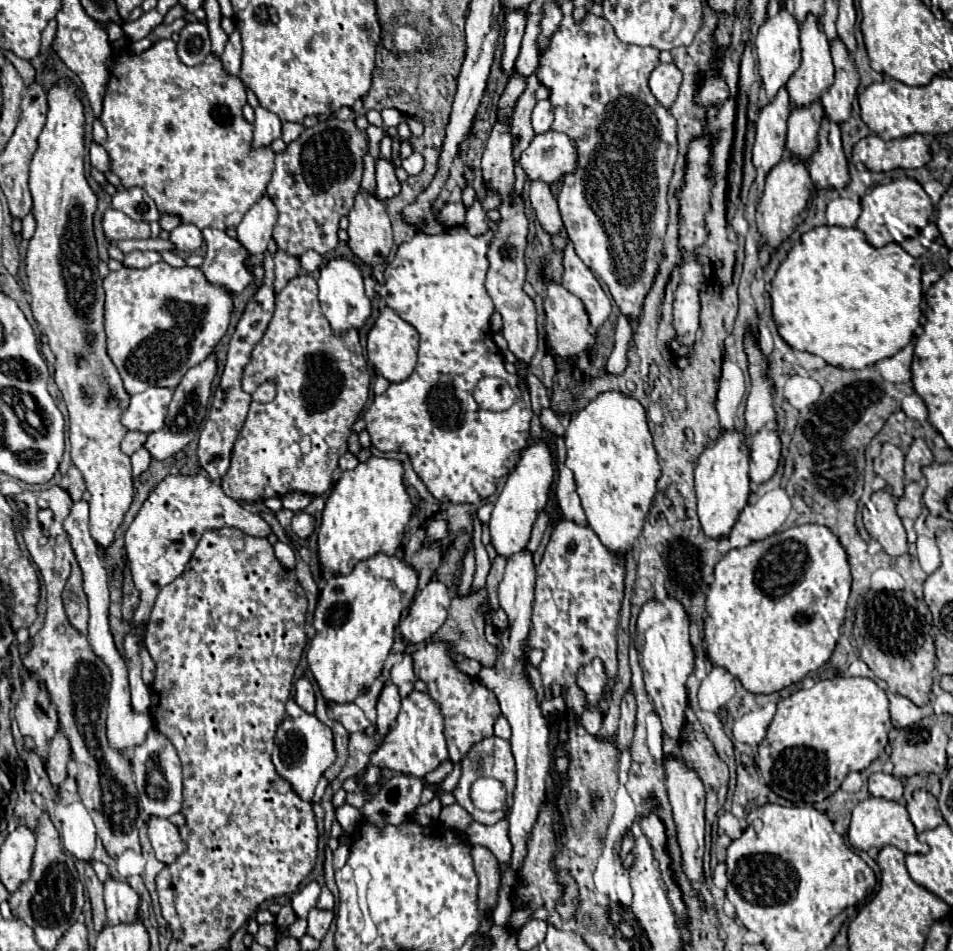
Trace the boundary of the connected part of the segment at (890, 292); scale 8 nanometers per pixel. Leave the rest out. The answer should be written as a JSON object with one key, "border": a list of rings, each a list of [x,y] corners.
{"border":[[[819,226],[803,234],[787,254],[775,274],[771,298],[779,336],[791,348],[821,356],[831,366],[861,370],[897,354],[913,340],[921,318],[921,264],[895,242],[875,248],[857,228]]]}

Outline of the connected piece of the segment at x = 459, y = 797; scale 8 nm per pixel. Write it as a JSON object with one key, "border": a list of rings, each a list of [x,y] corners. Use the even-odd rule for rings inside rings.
{"border":[[[491,736],[491,738],[485,738],[481,742],[477,742],[467,754],[465,758],[461,760],[461,780],[457,784],[457,788],[453,790],[453,796],[455,800],[473,816],[473,820],[477,820],[479,824],[493,825],[497,823],[502,817],[505,816],[503,811],[495,812],[481,812],[481,810],[473,806],[471,798],[469,798],[469,790],[471,790],[471,784],[481,778],[481,776],[491,776],[491,778],[497,778],[503,782],[503,786],[507,788],[507,795],[511,795],[511,806],[513,805],[513,792],[516,785],[516,770],[515,760],[513,760],[513,754],[511,754],[511,744],[509,740],[503,740],[499,736]]]}

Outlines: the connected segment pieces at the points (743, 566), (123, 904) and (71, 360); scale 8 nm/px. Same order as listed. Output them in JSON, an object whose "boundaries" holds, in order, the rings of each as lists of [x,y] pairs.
{"boundaries":[[[[803,524],[803,526],[795,526],[783,532],[777,532],[765,540],[759,540],[757,544],[749,544],[745,548],[733,548],[733,552],[727,552],[721,562],[715,566],[715,582],[709,588],[707,594],[707,620],[705,620],[705,642],[709,648],[709,658],[713,664],[723,666],[725,670],[729,670],[735,678],[741,680],[743,688],[755,694],[771,694],[771,692],[779,692],[795,682],[799,682],[807,672],[821,668],[829,658],[831,652],[841,636],[841,624],[845,618],[845,608],[847,608],[847,600],[849,600],[849,590],[851,590],[851,572],[849,572],[849,562],[847,562],[847,552],[845,548],[841,548],[841,542],[837,540],[837,536],[819,524]]],[[[109,878],[105,882],[105,906],[107,924],[133,924],[137,920],[139,896],[129,884]]],[[[65,80],[53,86],[47,98],[47,122],[37,140],[39,148],[31,160],[29,178],[37,228],[25,256],[27,292],[31,294],[33,318],[41,334],[49,338],[49,346],[57,358],[55,382],[69,410],[71,460],[73,466],[83,472],[91,494],[91,536],[105,550],[113,544],[115,532],[133,500],[131,462],[129,456],[119,450],[119,442],[127,434],[127,428],[121,424],[121,414],[129,406],[129,394],[105,352],[105,294],[97,272],[99,258],[93,236],[97,196],[85,178],[83,104],[77,100],[75,88]]]]}

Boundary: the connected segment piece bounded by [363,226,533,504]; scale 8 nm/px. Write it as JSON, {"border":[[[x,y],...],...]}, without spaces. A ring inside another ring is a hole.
{"border":[[[465,226],[445,228],[437,236],[415,234],[409,242],[399,246],[393,262],[387,264],[385,284],[379,292],[389,308],[419,330],[419,360],[413,374],[405,382],[391,384],[385,394],[375,396],[373,404],[363,414],[363,420],[367,424],[371,444],[381,452],[405,452],[423,484],[439,502],[479,504],[491,496],[499,478],[509,474],[509,470],[517,464],[517,456],[529,440],[529,422],[533,418],[529,392],[519,390],[517,376],[505,370],[503,356],[491,336],[489,320],[495,308],[485,290],[489,240],[493,240],[493,228],[481,236],[471,236]],[[485,376],[495,376],[513,384],[517,400],[509,410],[489,412],[477,406],[473,390]]]}

